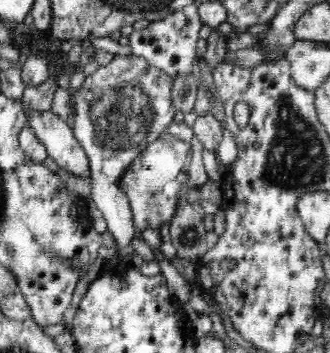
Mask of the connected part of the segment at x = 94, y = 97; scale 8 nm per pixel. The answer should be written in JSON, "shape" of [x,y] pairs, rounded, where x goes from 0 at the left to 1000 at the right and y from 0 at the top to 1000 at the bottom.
{"shape":[[[348,156],[327,184],[303,184],[279,212],[258,218],[242,252],[224,258],[215,278],[221,306],[221,374],[239,408],[261,425],[276,459],[276,552],[321,626],[330,660],[345,666],[355,700],[382,700],[406,671],[421,669],[403,629],[400,589],[388,569],[388,544],[364,527],[370,499],[409,459],[442,416],[503,380],[515,348],[527,348],[533,314],[521,278],[527,224],[485,195],[448,181],[448,173],[418,156]]]}

